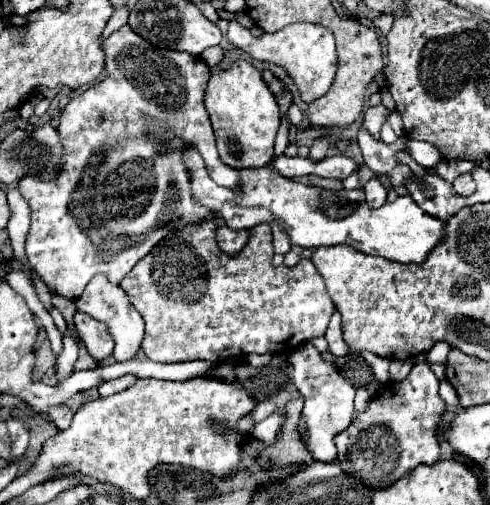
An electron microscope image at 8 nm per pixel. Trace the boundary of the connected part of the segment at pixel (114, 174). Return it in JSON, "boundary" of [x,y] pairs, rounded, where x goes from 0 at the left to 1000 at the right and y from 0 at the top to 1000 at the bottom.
{"boundary":[[[259,48],[214,75],[210,103],[218,139],[214,158],[145,194],[124,222],[124,246],[116,253],[129,281],[124,341],[100,360],[71,349],[51,349],[39,356],[39,376],[63,408],[63,455],[51,487],[59,523],[100,566],[104,582],[133,590],[161,590],[182,554],[202,539],[222,539],[222,558],[243,562],[271,535],[271,527],[296,511],[316,483],[324,483],[324,475],[382,444],[443,436],[443,483],[451,499],[467,507],[484,507],[504,487],[512,467],[512,455],[480,459],[463,451],[463,444],[431,412],[410,408],[390,392],[390,345],[369,305],[378,289],[406,297],[427,349],[447,368],[480,380],[492,372],[488,337],[463,333],[443,305],[431,238],[414,206],[418,174],[431,154],[427,131],[410,115],[382,103],[349,103],[304,87]]]}

